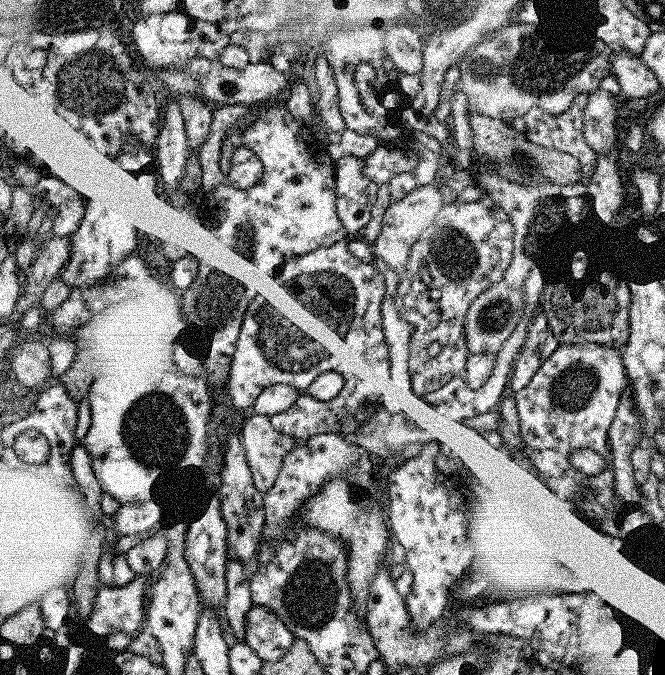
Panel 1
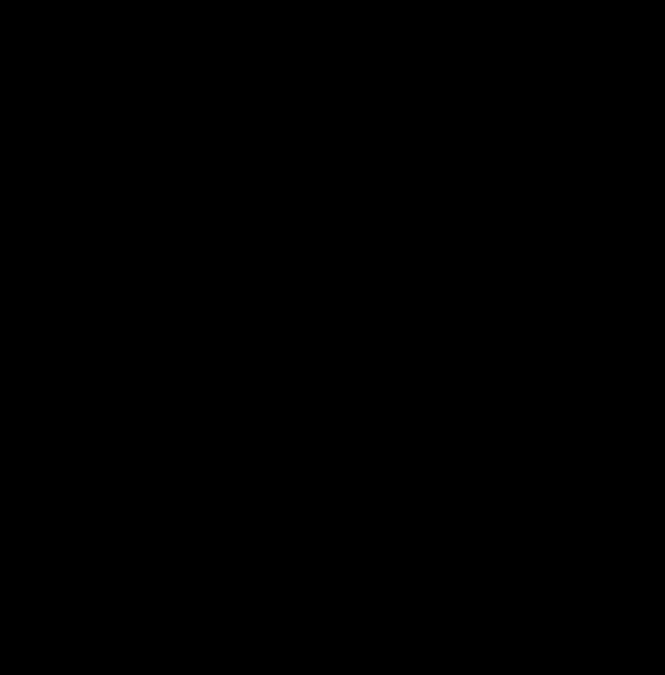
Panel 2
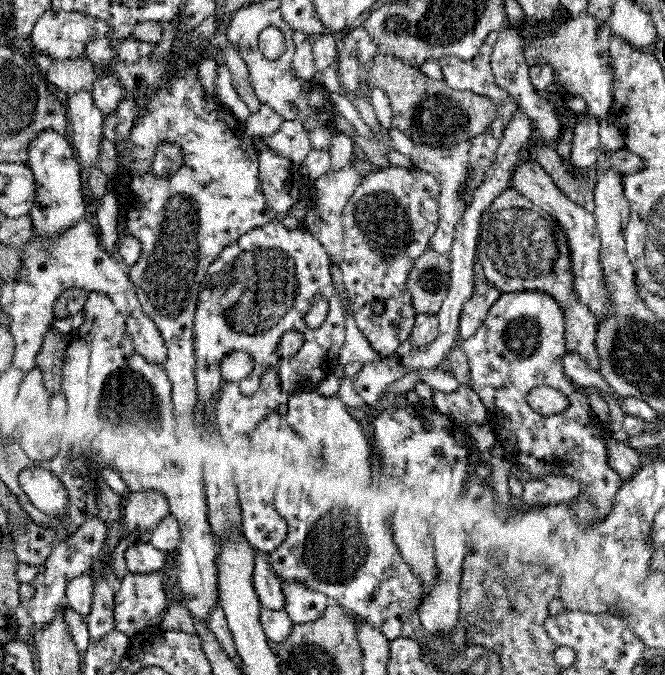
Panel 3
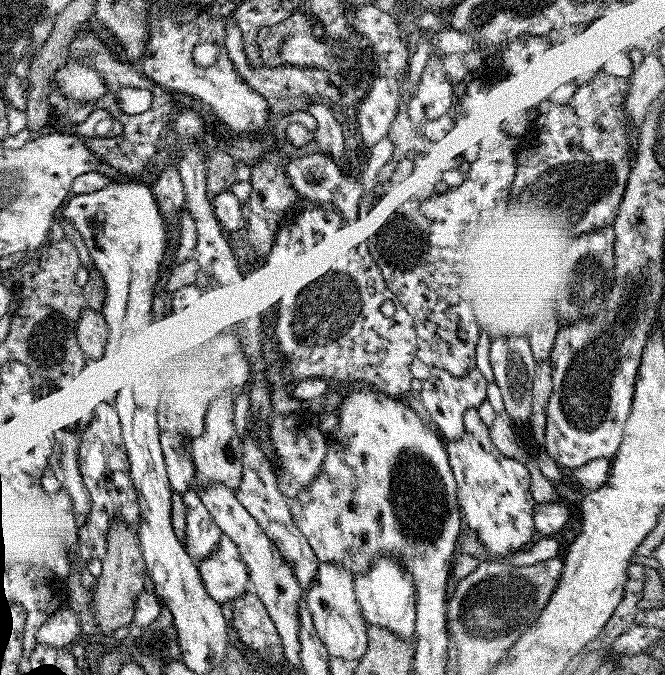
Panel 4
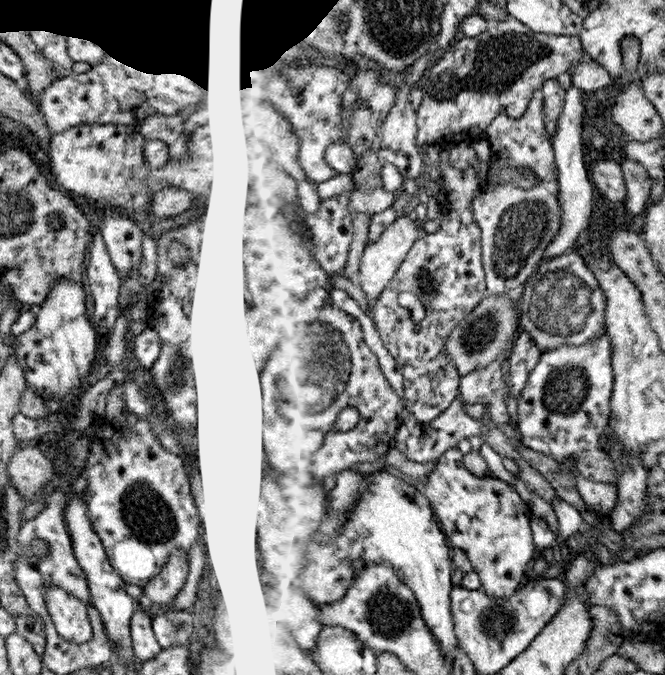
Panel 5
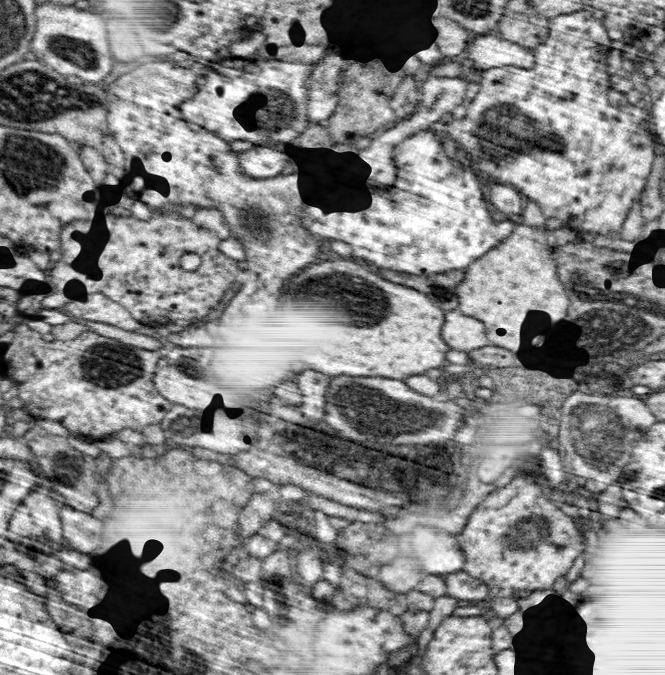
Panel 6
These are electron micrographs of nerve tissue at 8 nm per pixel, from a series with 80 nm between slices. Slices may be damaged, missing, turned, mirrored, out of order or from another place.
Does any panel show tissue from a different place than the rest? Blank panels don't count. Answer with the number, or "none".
6

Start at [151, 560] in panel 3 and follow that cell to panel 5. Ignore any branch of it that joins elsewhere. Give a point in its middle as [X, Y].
[146, 646]

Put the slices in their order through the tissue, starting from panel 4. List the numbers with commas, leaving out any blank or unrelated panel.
4, 5, 1, 3

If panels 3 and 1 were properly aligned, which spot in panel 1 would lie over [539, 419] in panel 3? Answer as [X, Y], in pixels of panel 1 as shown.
[576, 478]

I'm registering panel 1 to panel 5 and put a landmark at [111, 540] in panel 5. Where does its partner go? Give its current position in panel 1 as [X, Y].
[106, 453]

